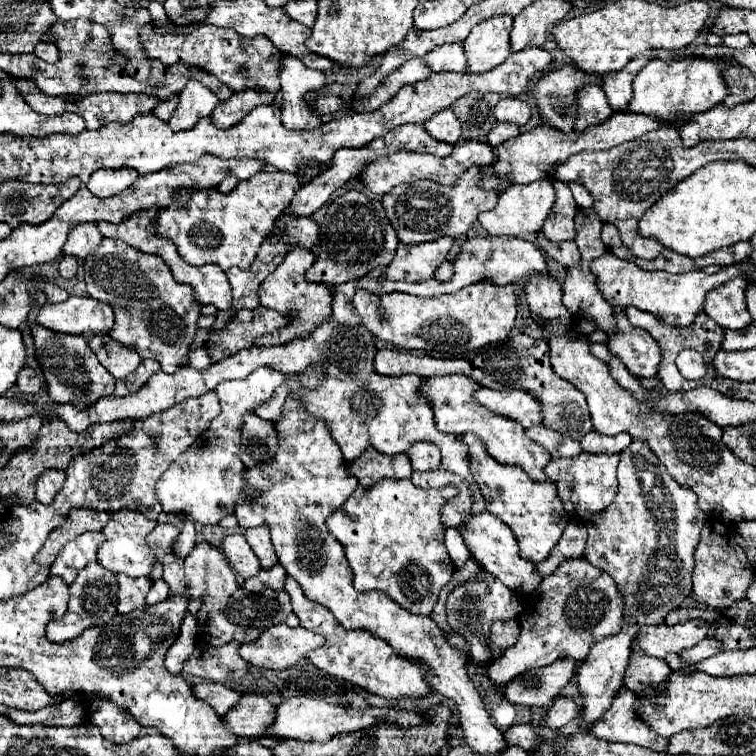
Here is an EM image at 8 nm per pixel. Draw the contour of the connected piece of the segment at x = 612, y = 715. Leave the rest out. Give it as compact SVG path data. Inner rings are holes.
M623 687L617 691L617 699L613 699L611 709L591 727L591 733L605 741L633 743L653 751L665 751L667 739L653 735L653 731L649 731L649 727L637 719L637 703L641 703L641 695Z

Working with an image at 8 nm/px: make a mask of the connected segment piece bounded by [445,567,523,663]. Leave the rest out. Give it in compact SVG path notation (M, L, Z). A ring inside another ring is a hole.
M483 567L479 569L477 579L457 585L447 597L447 623L451 631L459 633L469 645L469 657L475 663L487 663L493 657L491 649L491 625L495 621L519 621L523 613L523 601L515 599L515 593L509 591L501 581L497 581Z

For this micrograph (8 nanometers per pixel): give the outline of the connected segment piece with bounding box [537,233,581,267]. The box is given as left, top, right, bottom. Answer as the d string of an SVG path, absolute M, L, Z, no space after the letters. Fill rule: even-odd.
M537 233L537 243L539 247L557 263L561 263L563 267L575 267L581 261L581 255L577 251L575 241L565 241L565 243L551 243L547 241L541 233Z

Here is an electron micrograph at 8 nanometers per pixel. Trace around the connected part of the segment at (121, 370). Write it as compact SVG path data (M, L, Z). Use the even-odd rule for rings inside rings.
M97 335L97 337L93 337L89 341L89 347L97 355L97 359L101 361L101 365L115 379L127 377L141 363L141 357L139 357L137 351L133 351L131 347L123 347L123 343L117 343L109 335Z

